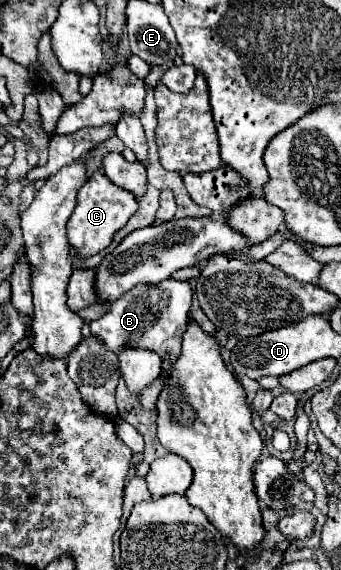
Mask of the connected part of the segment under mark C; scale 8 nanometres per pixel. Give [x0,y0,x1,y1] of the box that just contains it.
[67,171,137,259]

